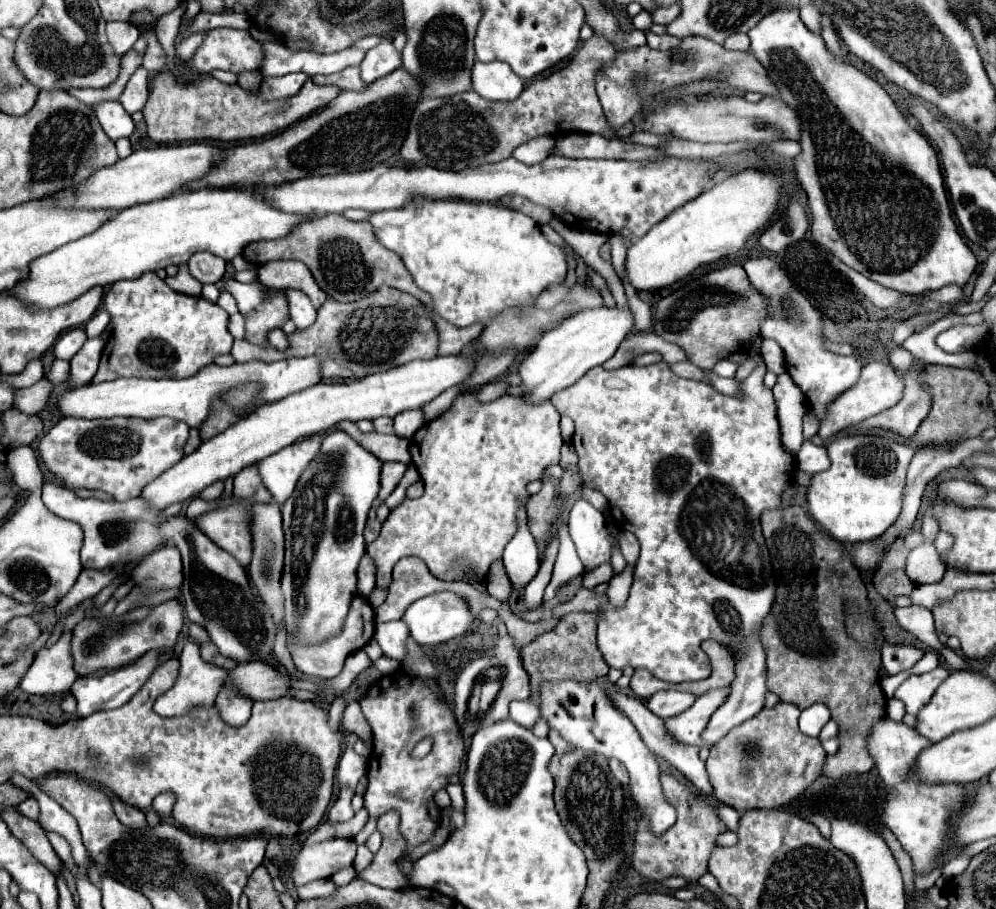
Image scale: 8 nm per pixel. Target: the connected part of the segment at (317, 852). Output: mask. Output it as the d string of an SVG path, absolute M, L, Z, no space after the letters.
M326 839L322 843L302 845L296 855L292 879L296 887L312 883L316 879L330 877L344 865L352 865L356 855L354 839Z

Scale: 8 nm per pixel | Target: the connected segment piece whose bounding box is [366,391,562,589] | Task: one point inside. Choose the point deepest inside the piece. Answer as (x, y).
(475, 460)

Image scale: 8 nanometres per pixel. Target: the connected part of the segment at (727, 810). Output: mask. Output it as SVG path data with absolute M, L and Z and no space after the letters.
M716 807L718 809L718 815L722 815L722 819L724 819L724 823L728 825L728 829L730 831L738 831L738 825L740 825L740 813L736 811L736 809L732 809L732 807Z

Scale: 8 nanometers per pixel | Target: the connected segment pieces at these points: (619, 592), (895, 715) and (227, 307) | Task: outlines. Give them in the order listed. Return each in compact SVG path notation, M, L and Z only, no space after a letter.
M628 565L622 573L618 573L610 579L610 589L606 591L606 595L610 597L612 605L622 605L626 601L628 589L632 585L632 577L634 577L634 567Z
M890 699L886 707L886 715L890 715L894 721L902 721L904 717L904 703L898 699Z
M222 291L220 297L218 297L218 305L228 313L228 315L234 315L238 313L238 307L236 307L236 299L228 293L228 291Z

